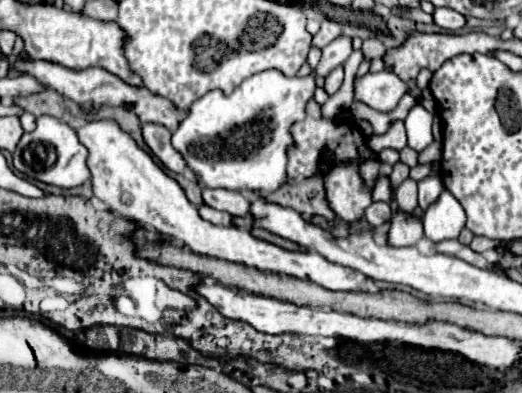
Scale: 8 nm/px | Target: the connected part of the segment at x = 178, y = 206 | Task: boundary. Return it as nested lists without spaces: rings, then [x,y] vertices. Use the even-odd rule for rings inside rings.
[[[90,121],[88,125],[76,131],[82,145],[88,149],[86,165],[92,171],[92,187],[94,195],[112,211],[122,217],[130,217],[144,227],[152,227],[160,235],[172,237],[184,243],[186,249],[224,259],[232,263],[244,263],[248,267],[256,267],[260,271],[282,273],[298,279],[310,279],[316,285],[330,291],[362,291],[366,277],[360,271],[330,263],[316,251],[288,251],[264,239],[256,239],[248,229],[240,227],[220,227],[198,215],[198,207],[188,201],[182,187],[168,177],[154,159],[142,151],[136,141],[120,129],[116,121]]]

